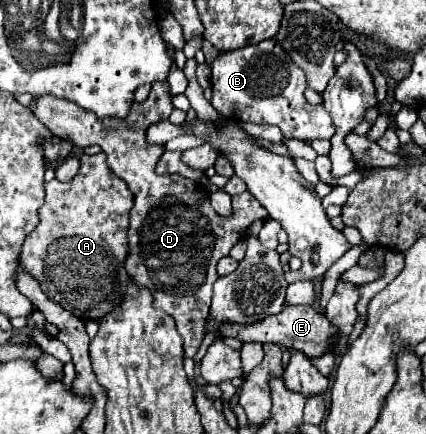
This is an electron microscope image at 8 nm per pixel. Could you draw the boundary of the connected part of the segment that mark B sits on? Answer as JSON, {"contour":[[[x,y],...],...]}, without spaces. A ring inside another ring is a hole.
{"contour":[[[266,39],[258,45],[246,45],[242,49],[220,53],[212,65],[212,105],[230,121],[252,121],[278,125],[286,137],[300,141],[330,139],[334,135],[334,123],[330,113],[322,105],[310,105],[304,97],[306,75],[296,67],[282,51],[276,39]]]}

